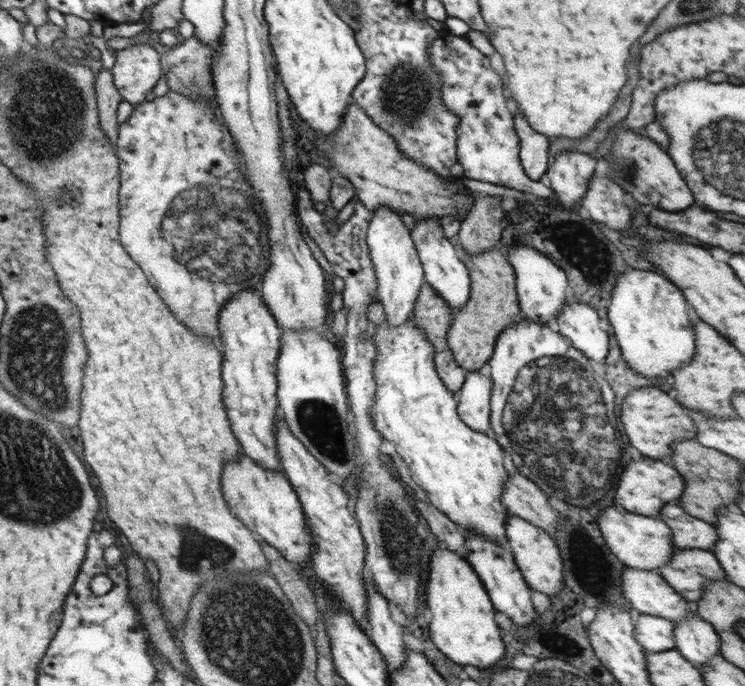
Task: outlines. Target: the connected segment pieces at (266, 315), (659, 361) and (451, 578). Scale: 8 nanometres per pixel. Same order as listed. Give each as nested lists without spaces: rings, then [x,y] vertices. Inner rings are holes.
[[[242,289],[236,294],[220,314],[220,332],[225,342],[223,378],[225,383],[225,407],[229,412],[229,421],[233,433],[237,437],[240,448],[246,456],[253,458],[261,467],[272,472],[283,472],[283,467],[277,453],[277,440],[275,435],[275,420],[279,414],[277,396],[278,356],[280,356],[281,336],[283,329],[270,312],[263,296],[254,289]]]
[[[630,268],[620,274],[613,284],[607,315],[629,368],[645,378],[666,379],[692,360],[695,324],[686,313],[686,304],[683,292],[660,272]]]
[[[440,543],[435,547],[430,557],[429,581],[426,582],[426,606],[432,620],[429,624],[429,633],[432,642],[439,651],[442,651],[450,660],[454,660],[460,666],[471,664],[478,668],[488,668],[494,666],[505,653],[504,641],[496,620],[496,610],[489,594],[484,588],[483,582],[478,578],[476,572],[470,563],[454,551],[448,550],[448,547]]]

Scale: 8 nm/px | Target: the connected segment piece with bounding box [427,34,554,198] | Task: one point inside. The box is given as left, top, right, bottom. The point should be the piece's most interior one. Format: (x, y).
(487, 146)

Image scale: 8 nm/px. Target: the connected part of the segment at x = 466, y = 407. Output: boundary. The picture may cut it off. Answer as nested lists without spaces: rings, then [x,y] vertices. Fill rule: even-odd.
[[[469,372],[457,396],[459,417],[475,431],[495,438],[491,427],[491,390],[493,381],[480,372]]]

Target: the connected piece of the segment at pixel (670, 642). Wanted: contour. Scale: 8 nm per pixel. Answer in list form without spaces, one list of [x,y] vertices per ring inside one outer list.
[[[640,614],[633,635],[646,652],[659,653],[675,648],[674,627],[675,623],[666,618]]]

